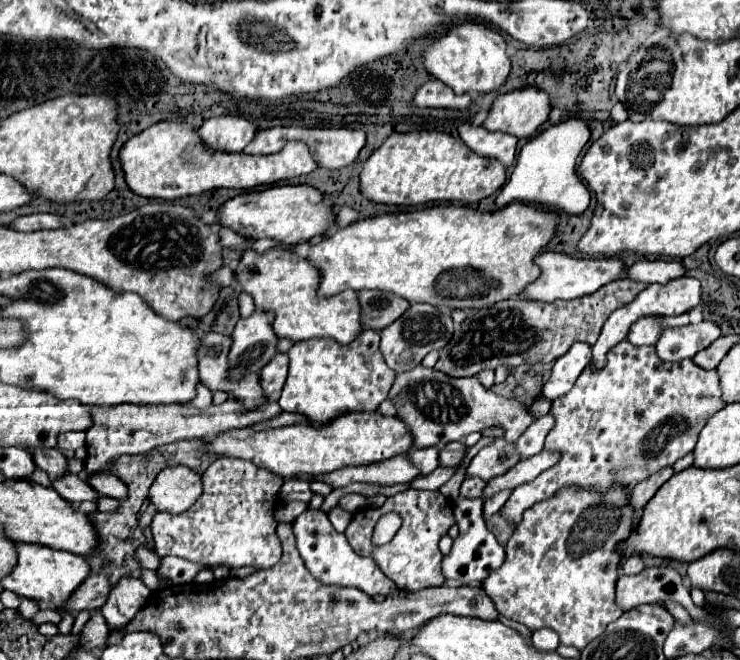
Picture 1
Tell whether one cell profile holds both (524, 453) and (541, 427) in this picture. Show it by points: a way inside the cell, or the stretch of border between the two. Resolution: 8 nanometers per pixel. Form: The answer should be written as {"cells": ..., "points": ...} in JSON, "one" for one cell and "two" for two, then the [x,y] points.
{"cells":"one","points":[[530,449]]}

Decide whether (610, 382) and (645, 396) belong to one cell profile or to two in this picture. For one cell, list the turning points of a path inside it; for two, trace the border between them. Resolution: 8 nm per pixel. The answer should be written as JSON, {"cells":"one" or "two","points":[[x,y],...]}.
{"cells":"one","points":[[623,393]]}

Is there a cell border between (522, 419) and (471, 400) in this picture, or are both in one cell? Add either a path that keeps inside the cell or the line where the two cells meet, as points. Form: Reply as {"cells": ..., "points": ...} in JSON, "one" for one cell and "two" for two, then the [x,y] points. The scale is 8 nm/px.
{"cells":"one","points":[[514,409],[475,407]]}

